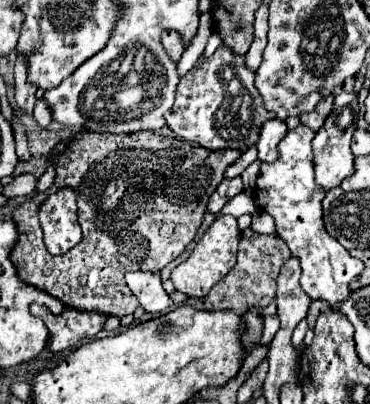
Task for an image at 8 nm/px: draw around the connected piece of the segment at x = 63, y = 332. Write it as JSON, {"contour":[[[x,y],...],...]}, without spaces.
{"contour":[[[36,306],[36,316],[40,316],[50,330],[52,352],[76,346],[82,338],[94,338],[106,322],[106,316],[100,312],[80,312],[76,308],[64,308],[62,314],[54,316],[48,308]]]}

